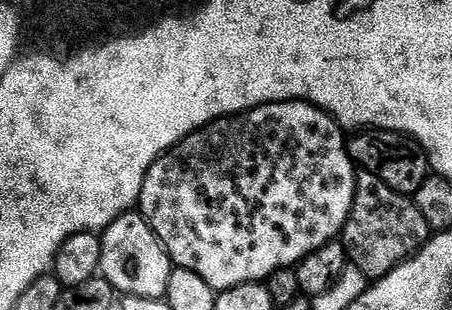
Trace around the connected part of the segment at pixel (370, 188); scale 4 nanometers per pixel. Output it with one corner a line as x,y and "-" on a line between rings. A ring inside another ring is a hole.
365,169
359,170
354,185
354,204
350,220
346,222
340,236
349,262
373,281
384,278
396,269
430,239
432,232
424,213
414,204
413,198
401,195
384,183
379,175

